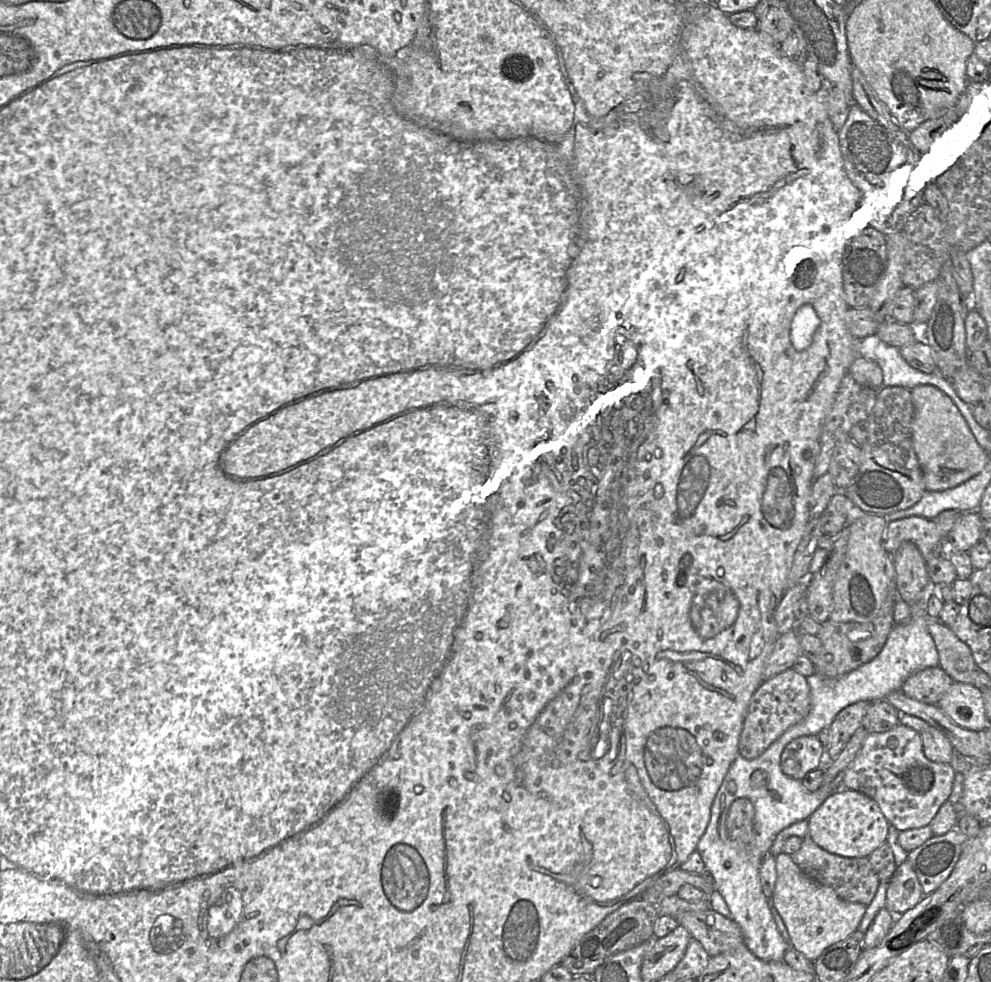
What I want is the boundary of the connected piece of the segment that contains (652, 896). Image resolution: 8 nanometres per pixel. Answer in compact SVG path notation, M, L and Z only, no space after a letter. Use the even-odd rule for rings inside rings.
M676 868L658 878L643 892L640 898L657 907L664 898L676 895L685 884L700 889L706 897L714 891L714 882L713 884L707 883L699 873L686 872L681 868Z

